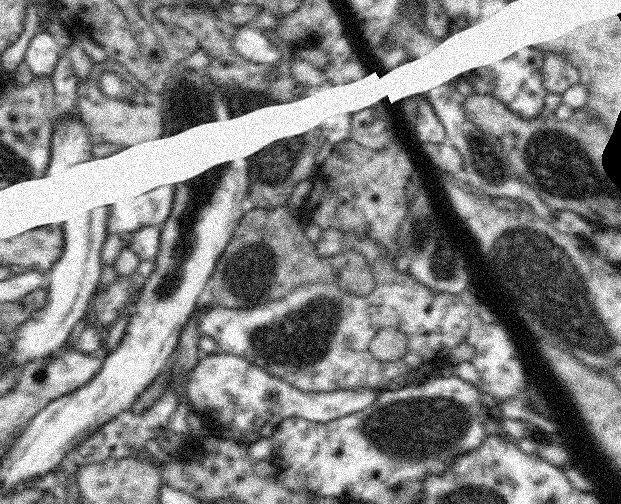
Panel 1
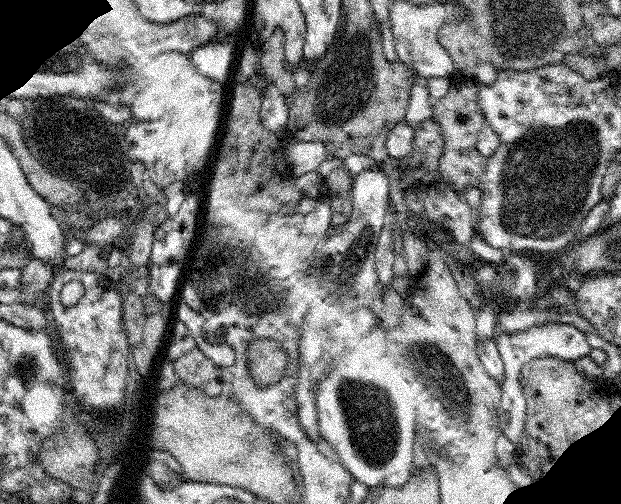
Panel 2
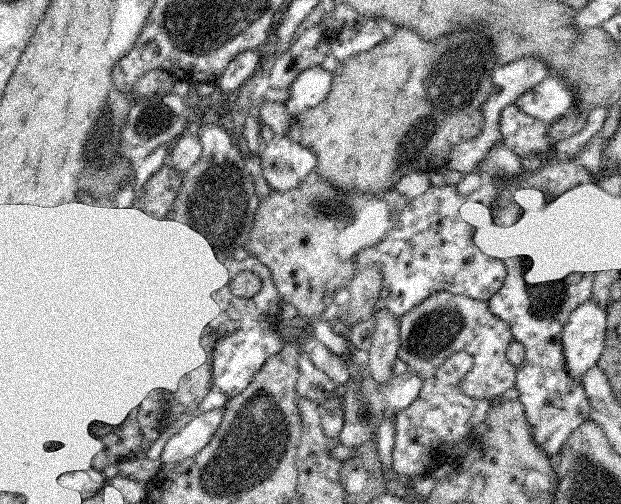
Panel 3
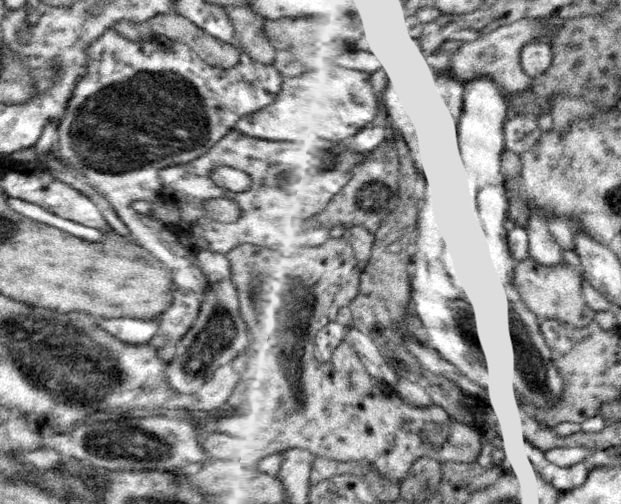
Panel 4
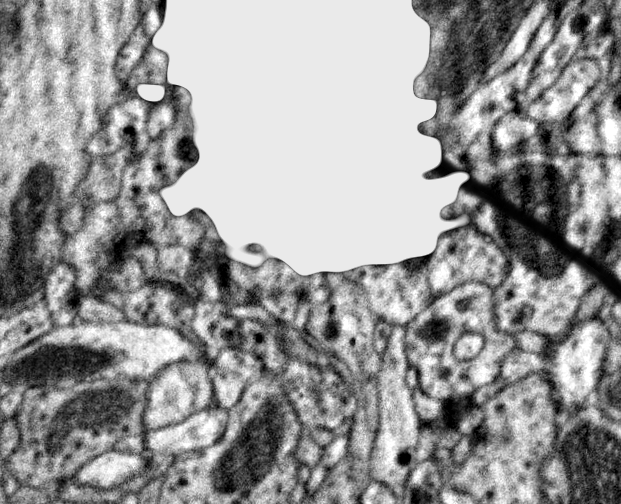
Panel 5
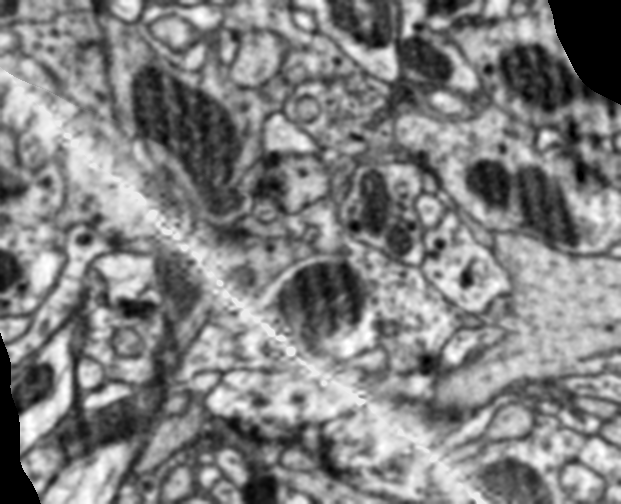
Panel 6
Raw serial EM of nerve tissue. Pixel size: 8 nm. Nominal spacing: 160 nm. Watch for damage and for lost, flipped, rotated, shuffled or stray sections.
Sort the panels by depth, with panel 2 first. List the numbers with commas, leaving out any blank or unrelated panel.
2, 6, 1, 4, 5, 3

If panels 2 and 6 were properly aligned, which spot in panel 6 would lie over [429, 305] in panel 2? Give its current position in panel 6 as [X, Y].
[425, 133]

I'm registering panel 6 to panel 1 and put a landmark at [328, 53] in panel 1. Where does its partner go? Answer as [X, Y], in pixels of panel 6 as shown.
[251, 57]

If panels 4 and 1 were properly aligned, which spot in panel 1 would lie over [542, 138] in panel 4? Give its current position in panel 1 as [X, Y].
[107, 282]

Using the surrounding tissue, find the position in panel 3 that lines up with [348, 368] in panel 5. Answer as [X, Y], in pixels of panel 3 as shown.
[343, 374]

